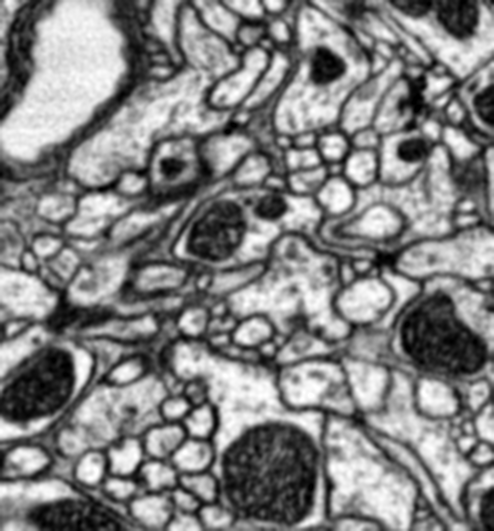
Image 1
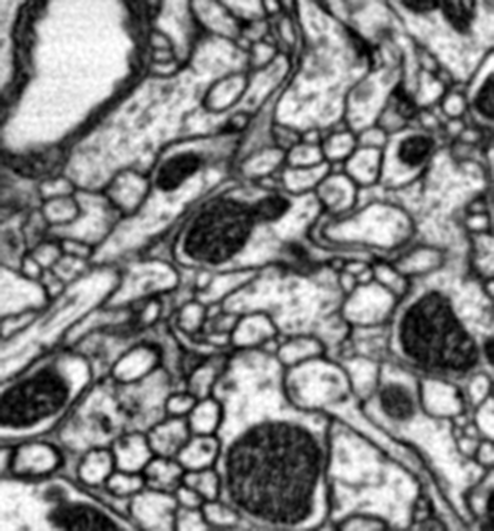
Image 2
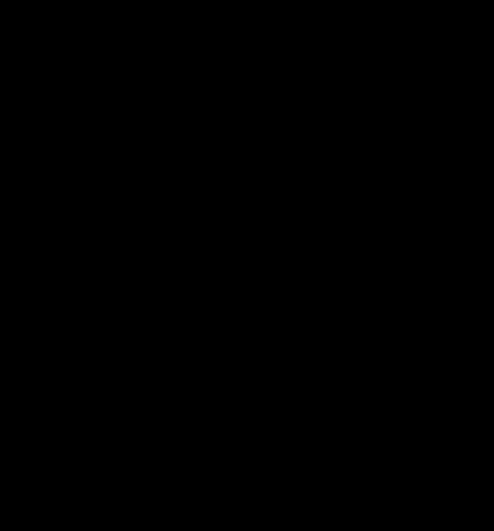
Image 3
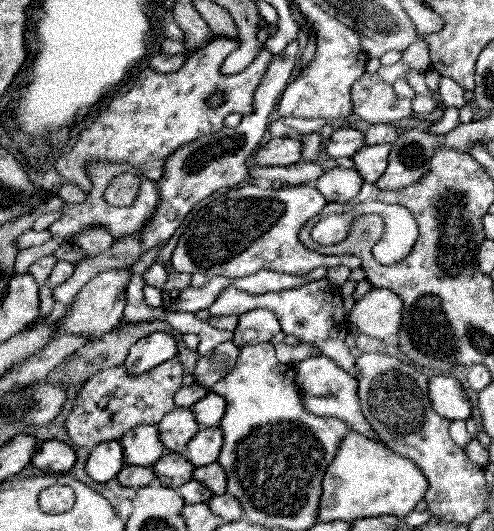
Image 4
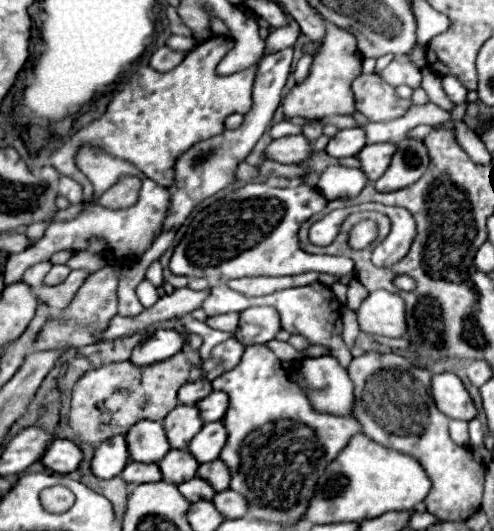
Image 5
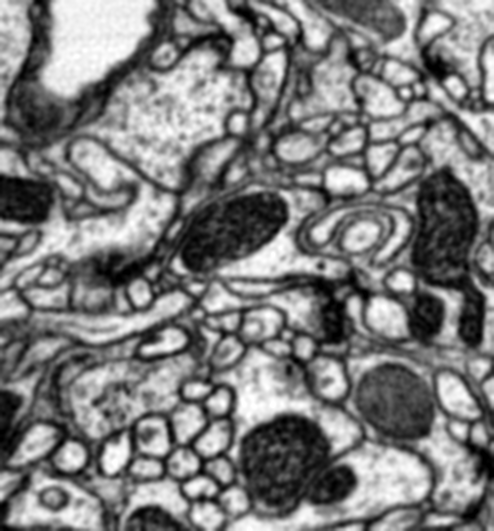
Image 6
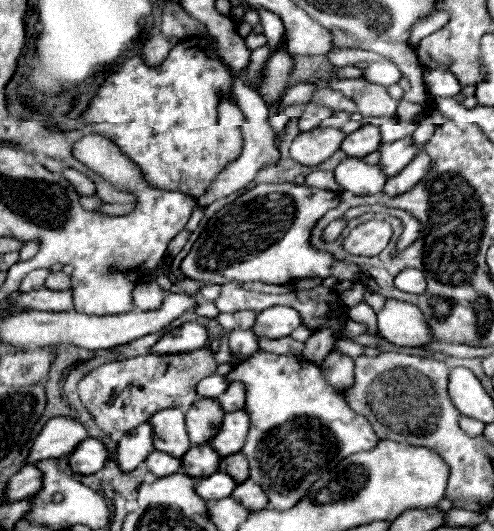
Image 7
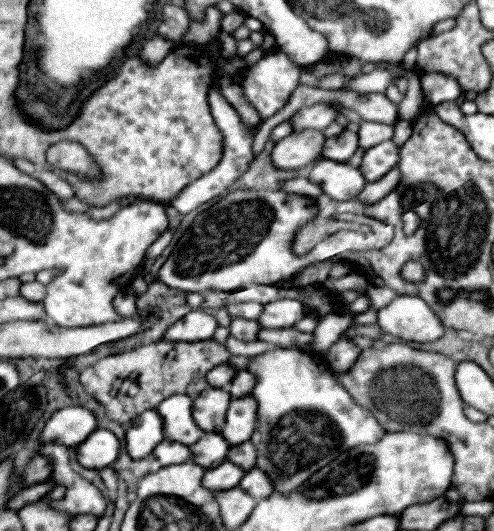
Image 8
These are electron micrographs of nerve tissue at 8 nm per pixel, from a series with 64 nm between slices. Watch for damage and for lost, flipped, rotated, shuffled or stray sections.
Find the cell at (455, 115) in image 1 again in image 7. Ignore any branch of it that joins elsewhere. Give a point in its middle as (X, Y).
(441, 84)

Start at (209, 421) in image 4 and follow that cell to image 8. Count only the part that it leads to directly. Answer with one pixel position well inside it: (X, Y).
(244, 384)

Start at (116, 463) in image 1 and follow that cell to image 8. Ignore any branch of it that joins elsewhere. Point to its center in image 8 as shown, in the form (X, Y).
(177, 412)

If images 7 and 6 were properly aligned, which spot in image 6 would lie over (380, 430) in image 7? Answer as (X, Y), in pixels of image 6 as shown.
(369, 430)

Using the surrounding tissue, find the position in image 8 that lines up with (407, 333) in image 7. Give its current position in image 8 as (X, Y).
(410, 326)

